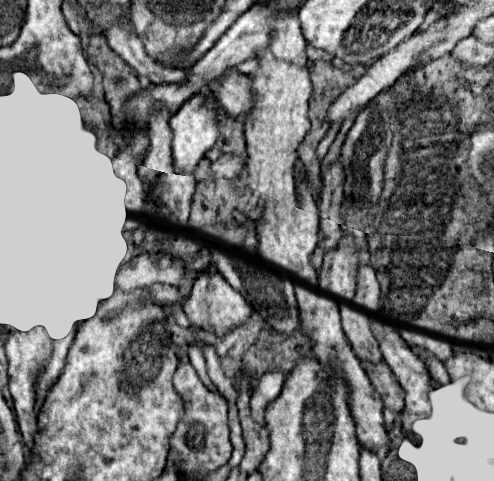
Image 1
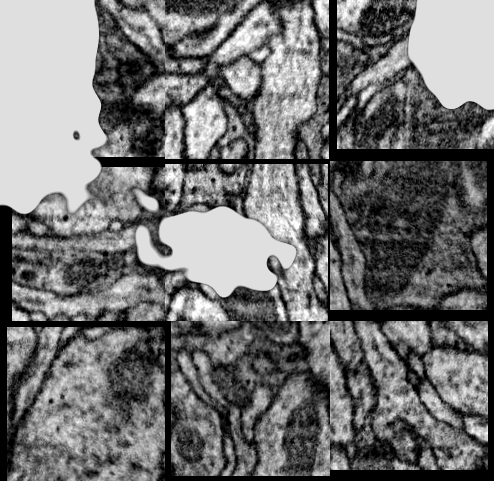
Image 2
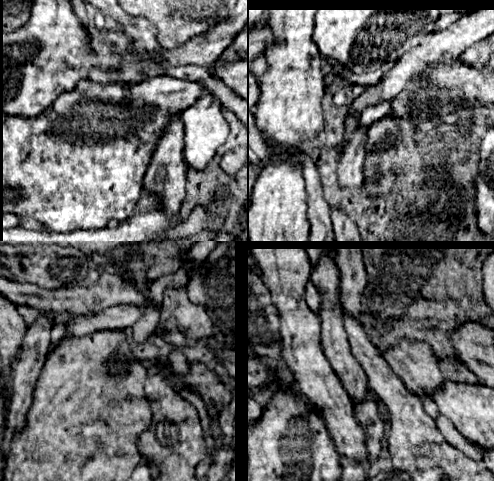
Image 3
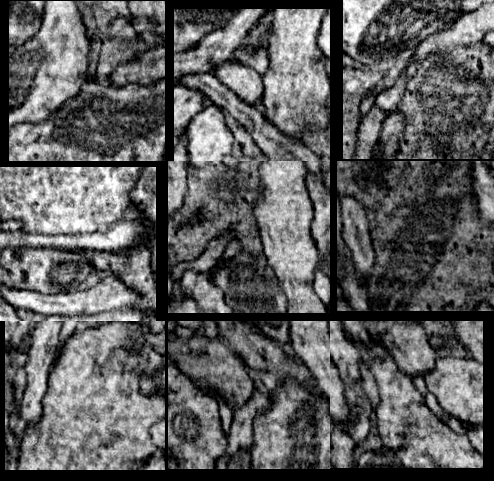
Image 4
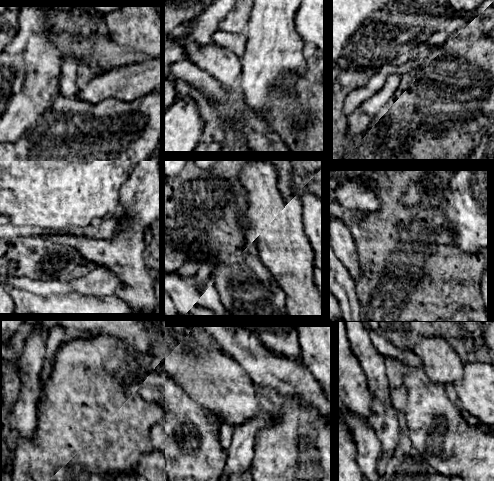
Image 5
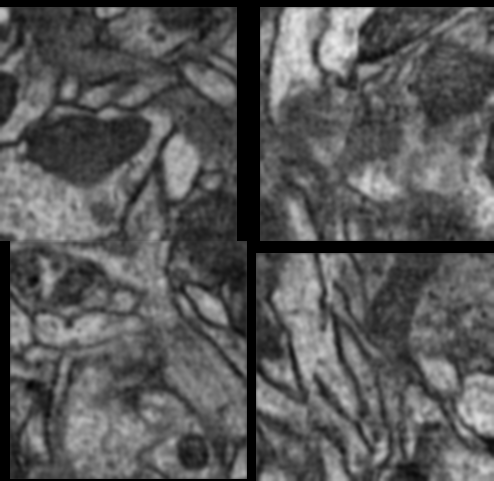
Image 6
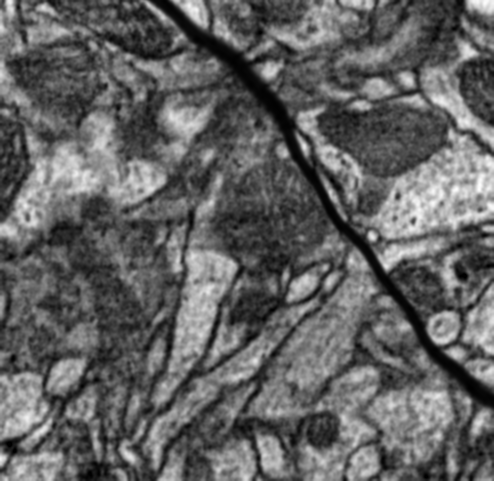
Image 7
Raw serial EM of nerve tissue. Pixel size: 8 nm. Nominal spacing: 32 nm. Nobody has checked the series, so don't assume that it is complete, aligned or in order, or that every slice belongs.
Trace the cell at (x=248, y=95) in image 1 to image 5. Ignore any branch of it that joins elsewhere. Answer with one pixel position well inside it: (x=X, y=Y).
(x=223, y=63)

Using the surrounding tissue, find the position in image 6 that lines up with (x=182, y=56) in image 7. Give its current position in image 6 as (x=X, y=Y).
(x=336, y=89)

